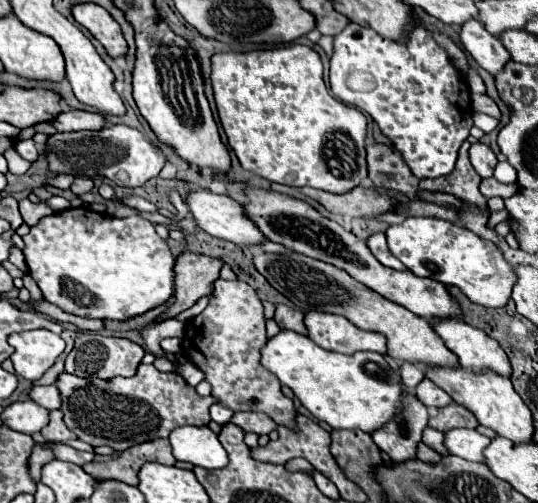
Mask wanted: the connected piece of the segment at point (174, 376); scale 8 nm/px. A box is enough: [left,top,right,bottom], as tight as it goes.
[57,365,217,451]

